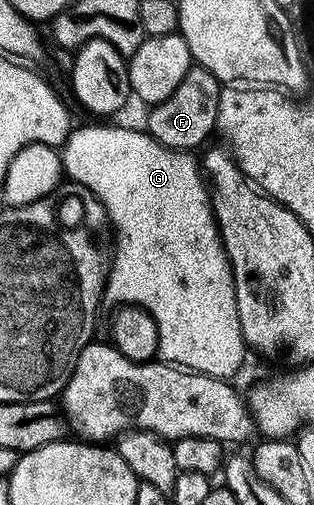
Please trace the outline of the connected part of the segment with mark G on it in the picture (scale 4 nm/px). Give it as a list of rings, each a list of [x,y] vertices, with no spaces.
[[[92,121],[89,127],[80,127],[77,129],[69,130],[67,139],[64,140],[62,144],[62,158],[64,160],[64,174],[70,180],[73,179],[73,184],[79,185],[83,190],[96,195],[101,201],[108,201],[108,198],[112,195],[112,203],[110,202],[110,218],[112,220],[112,229],[114,232],[114,254],[112,256],[112,270],[108,273],[108,286],[106,288],[107,298],[113,299],[116,305],[135,305],[138,307],[143,307],[144,310],[149,311],[154,317],[154,321],[158,325],[158,355],[161,360],[165,363],[171,363],[181,369],[187,369],[189,371],[198,371],[202,375],[213,375],[216,379],[227,379],[231,380],[233,378],[232,374],[239,369],[244,363],[244,351],[246,352],[246,344],[242,333],[240,332],[240,322],[238,321],[238,305],[236,304],[236,298],[234,297],[234,277],[232,276],[232,266],[228,260],[228,254],[224,251],[224,243],[220,239],[220,230],[216,227],[216,218],[212,212],[212,198],[208,196],[208,185],[204,177],[204,172],[202,170],[201,164],[198,162],[197,156],[195,159],[195,154],[186,151],[175,151],[173,147],[167,147],[158,142],[157,139],[152,138],[148,134],[147,130],[140,129],[140,131],[135,131],[132,127],[107,127],[107,122],[104,121]]]

